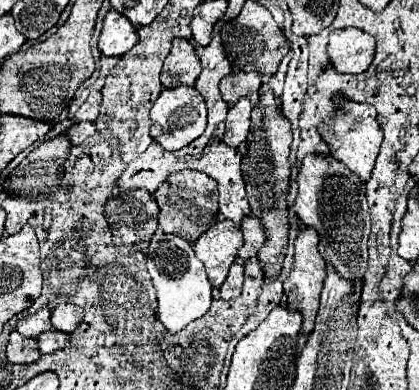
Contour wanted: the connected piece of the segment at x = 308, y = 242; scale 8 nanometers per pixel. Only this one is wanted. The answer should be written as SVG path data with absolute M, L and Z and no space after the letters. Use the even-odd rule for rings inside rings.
M301 227L301 229L299 229L299 233L297 233L297 237L295 237L295 243L293 243L293 245L295 245L293 267L291 267L291 271L289 271L289 277L283 281L289 307L303 313L303 327L301 327L301 333L305 333L305 335L309 335L311 329L313 329L315 315L317 315L317 309L319 309L319 293L321 293L323 279L325 279L325 273L327 273L327 263L325 263L325 259L319 255L317 243L319 243L317 231L313 231L311 227Z

